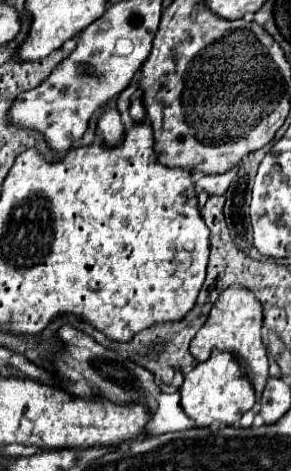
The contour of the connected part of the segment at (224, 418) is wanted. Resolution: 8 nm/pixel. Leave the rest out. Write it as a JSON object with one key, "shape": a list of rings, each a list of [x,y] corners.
{"shape":[[[212,353],[208,361],[198,363],[188,375],[184,375],[180,387],[180,405],[184,413],[196,421],[196,427],[208,427],[212,423],[234,425],[254,403],[254,387],[230,353]]]}

